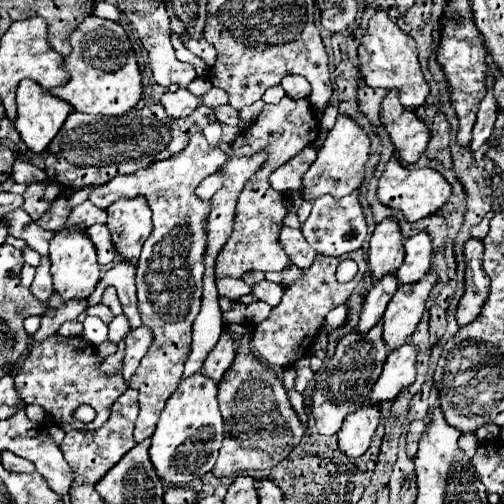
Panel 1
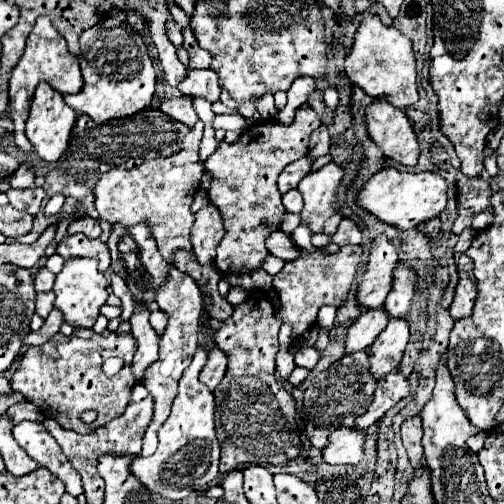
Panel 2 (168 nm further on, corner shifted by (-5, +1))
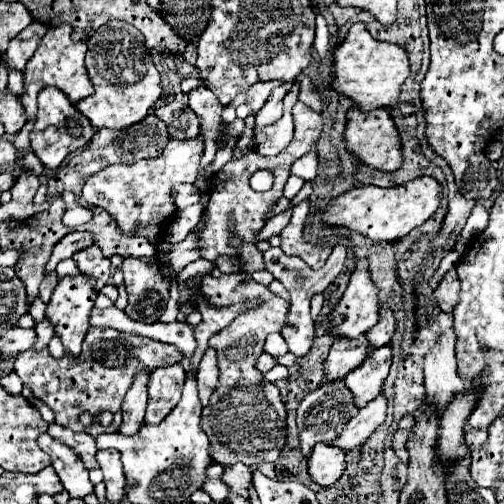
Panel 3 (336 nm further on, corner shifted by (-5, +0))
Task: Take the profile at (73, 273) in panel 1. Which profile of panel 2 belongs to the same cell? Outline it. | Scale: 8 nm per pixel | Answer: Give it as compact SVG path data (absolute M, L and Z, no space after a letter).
M67 259L63 271L57 275L55 285L55 309L63 313L65 323L73 325L75 329L91 329L101 305L107 301L107 281L97 269L97 261L93 259Z

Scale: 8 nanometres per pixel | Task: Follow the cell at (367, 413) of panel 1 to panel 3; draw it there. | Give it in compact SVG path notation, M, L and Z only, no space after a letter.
M321 442L309 456L309 474L319 486L331 486L345 472L345 452L333 444Z

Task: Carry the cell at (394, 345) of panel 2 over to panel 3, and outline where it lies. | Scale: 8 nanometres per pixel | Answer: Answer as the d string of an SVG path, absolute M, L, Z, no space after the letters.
M389 344L379 346L363 360L361 366L357 366L353 372L345 376L345 384L349 386L349 390L353 390L359 408L371 402L381 392L383 382L391 368L391 360L393 360L391 346Z

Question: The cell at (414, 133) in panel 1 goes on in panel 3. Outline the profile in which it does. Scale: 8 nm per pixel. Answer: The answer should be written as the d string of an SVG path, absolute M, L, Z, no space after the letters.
M353 106L347 112L347 128L345 128L343 136L347 142L347 150L353 152L353 156L357 156L363 164L375 166L377 170L383 170L383 172L395 172L401 168L401 164L403 164L401 136L399 136L399 130L397 130L395 120L391 118L389 110L377 108L373 112L365 112L365 110Z

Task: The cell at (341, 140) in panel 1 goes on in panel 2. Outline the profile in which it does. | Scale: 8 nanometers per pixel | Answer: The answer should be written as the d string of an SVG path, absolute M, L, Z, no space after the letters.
M335 163L325 165L317 173L309 173L299 183L299 193L303 195L303 209L299 213L301 223L311 229L311 233L335 233L341 215L335 211L337 187L343 177L343 169Z

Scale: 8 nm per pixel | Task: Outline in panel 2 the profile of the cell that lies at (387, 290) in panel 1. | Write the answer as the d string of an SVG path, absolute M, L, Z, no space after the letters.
M375 309L375 311L365 311L359 315L359 319L349 327L347 339L345 339L345 353L357 353L365 351L373 345L377 335L385 329L389 317L385 309Z

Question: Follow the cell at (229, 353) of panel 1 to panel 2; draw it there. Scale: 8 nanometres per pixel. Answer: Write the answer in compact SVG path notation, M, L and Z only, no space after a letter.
M211 347L209 349L209 359L207 359L199 379L207 385L209 391L213 391L221 383L221 379L225 375L225 369L227 369L227 355L219 347Z

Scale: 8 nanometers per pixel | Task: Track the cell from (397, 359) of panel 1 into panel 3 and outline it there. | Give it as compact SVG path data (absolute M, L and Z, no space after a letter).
M381 392L375 400L371 400L363 410L357 412L355 418L351 418L345 426L345 430L333 440L335 446L339 446L341 450L353 450L357 446L361 446L371 434L373 430L385 422L387 416L387 398Z

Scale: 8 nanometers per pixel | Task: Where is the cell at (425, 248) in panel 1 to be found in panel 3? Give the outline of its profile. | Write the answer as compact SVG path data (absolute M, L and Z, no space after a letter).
M383 304L379 322L367 332L367 338L369 338L371 346L373 346L371 350L375 350L377 346L383 346L383 344L389 344L389 342L391 342L391 336L395 334L395 328L397 328L395 312L391 310L389 304Z

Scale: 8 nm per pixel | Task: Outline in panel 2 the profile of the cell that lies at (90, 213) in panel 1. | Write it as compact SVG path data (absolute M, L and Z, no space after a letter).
M83 217L83 219L77 219L69 225L69 231L67 235L73 235L73 233L83 233L87 237L93 237L97 239L101 235L101 227L99 227L99 221L91 219L91 217Z

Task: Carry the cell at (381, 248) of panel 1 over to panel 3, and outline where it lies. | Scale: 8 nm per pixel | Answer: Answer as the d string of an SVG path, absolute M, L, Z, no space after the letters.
M361 258L351 274L349 286L341 298L341 302L331 312L333 320L333 334L345 338L357 338L359 334L367 332L377 324L381 310L381 302L377 296L375 282L371 280L369 260Z

